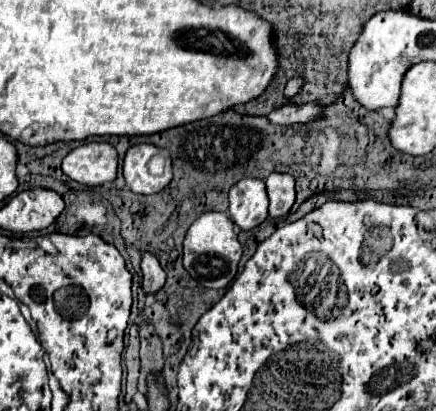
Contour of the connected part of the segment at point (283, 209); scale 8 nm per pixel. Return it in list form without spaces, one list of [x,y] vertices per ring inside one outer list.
[[[270,174],[266,178],[266,190],[270,198],[270,216],[278,218],[288,214],[294,204],[294,178],[290,174]]]

